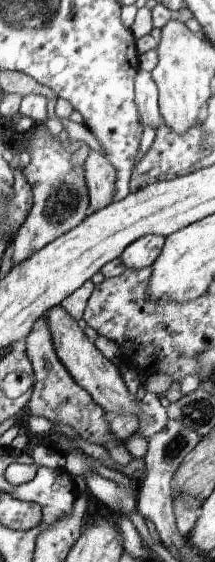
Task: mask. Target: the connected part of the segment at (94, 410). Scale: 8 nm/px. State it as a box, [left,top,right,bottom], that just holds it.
[25,316,114,445]

